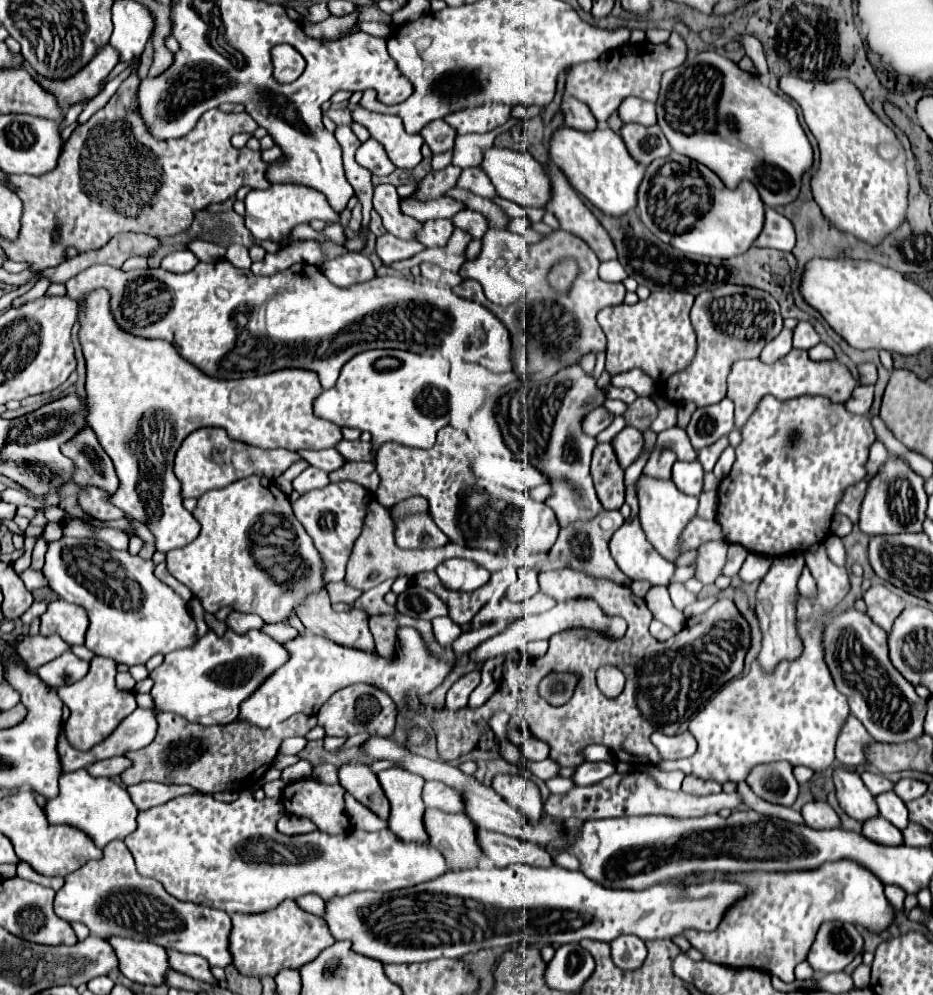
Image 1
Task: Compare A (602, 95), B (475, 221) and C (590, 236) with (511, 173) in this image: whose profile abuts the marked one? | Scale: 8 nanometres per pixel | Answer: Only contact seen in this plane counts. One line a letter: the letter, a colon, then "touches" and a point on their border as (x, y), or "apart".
A: apart
B: apart
C: touches (551, 186)

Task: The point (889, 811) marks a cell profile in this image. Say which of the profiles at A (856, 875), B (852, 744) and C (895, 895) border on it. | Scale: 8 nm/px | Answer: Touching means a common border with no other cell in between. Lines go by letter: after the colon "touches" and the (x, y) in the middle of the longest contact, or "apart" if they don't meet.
A: apart
B: apart
C: apart

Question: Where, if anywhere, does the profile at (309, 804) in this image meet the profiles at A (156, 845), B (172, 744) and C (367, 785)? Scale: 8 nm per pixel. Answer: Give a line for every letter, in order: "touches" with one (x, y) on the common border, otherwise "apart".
A: touches (333, 834)
B: apart
C: touches (342, 787)

